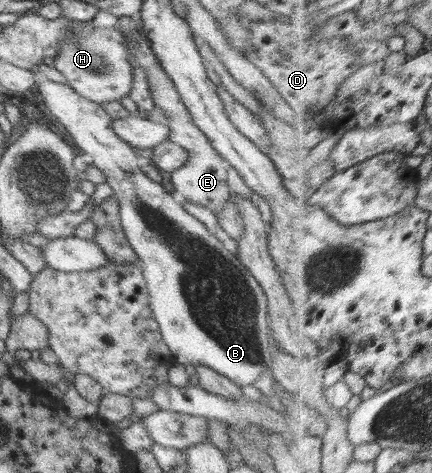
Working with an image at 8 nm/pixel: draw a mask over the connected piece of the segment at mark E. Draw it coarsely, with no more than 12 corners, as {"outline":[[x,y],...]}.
{"outline":[[138,16],[118,18],[153,102],[187,150],[171,171],[185,200],[218,214],[230,199],[227,166],[195,126],[149,47]]}

